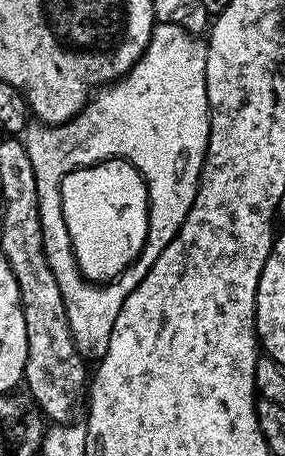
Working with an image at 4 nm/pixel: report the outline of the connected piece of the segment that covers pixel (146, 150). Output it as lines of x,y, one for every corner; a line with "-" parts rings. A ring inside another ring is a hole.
155,23
148,46
142,57
132,66
132,70
121,80
107,84
95,91
69,120
46,123
34,122
24,133
24,143
28,158
32,158
32,170
36,170
36,190
40,226
44,238
44,250
52,274
56,274
56,286
64,298
70,329
74,335
74,345
83,357
100,358
108,350
112,338
112,326
116,326
116,314
124,306
124,298
136,290
136,286
148,274
152,262
162,253
162,248
172,242
180,230
188,210
193,206
198,193
198,179
202,173
202,163
206,157
206,147
210,137
210,107
206,89
206,44
195,33
184,30
175,24
-
103,160
127,160
149,183
150,208
147,210
147,240
140,254
120,274
111,280
89,277
76,258
74,247
70,245
70,235
65,228
61,210
61,179
69,169
98,164

